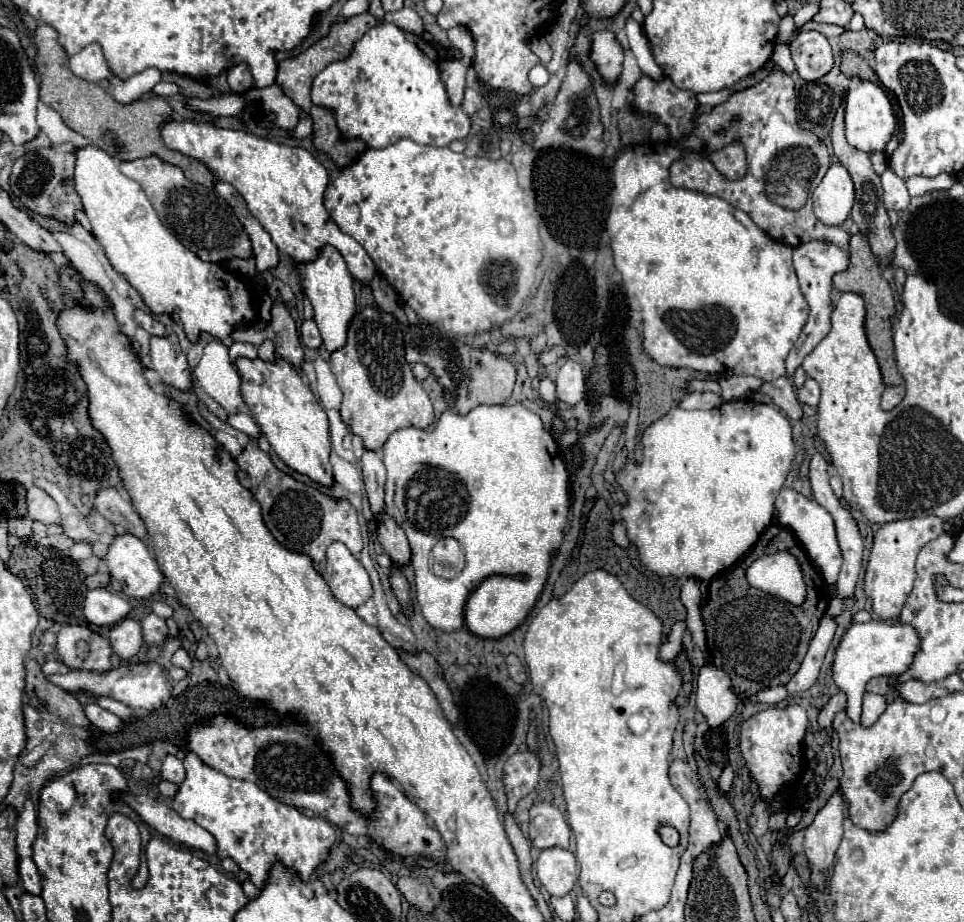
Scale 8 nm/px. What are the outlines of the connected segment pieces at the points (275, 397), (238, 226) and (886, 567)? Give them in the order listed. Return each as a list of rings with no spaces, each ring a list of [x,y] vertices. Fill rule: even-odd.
[[[238,357],[236,371],[242,379],[242,399],[248,405],[252,417],[260,425],[274,453],[294,471],[308,475],[320,485],[332,485],[334,473],[328,461],[330,441],[328,441],[328,417],[320,403],[316,403],[314,393],[302,381],[300,371],[294,369],[286,359],[276,359],[272,363],[256,359]]]
[[[148,155],[134,161],[122,161],[120,171],[138,181],[148,195],[160,221],[176,233],[176,239],[190,251],[194,251],[202,261],[220,263],[220,259],[250,259],[252,243],[246,235],[242,223],[234,215],[232,207],[214,191],[214,187],[202,187],[188,181],[180,167],[166,163],[156,155]]]
[[[932,515],[892,521],[892,523],[882,525],[876,531],[868,569],[866,569],[866,579],[864,579],[866,581],[864,591],[868,599],[872,601],[872,613],[876,613],[884,621],[898,619],[900,609],[906,603],[906,597],[910,595],[914,579],[916,579],[916,571],[914,571],[916,555],[928,541],[938,539],[942,533],[944,533],[944,521]]]

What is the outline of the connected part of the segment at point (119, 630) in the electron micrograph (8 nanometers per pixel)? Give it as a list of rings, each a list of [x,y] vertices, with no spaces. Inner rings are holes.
[[[126,617],[120,623],[116,623],[110,629],[110,635],[108,637],[110,637],[112,649],[124,661],[130,661],[140,651],[142,641],[144,641],[142,639],[142,625],[140,625],[140,621],[130,619],[130,617]]]

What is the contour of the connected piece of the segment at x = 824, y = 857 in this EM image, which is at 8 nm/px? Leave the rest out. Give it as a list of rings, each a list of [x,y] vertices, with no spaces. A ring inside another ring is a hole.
[[[838,791],[832,793],[828,803],[816,813],[812,825],[808,825],[804,837],[804,853],[812,867],[812,885],[822,889],[826,869],[834,861],[834,853],[842,837],[842,819],[844,819],[844,797]]]

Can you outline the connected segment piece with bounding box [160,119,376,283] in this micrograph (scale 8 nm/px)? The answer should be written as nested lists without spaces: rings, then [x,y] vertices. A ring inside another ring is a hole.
[[[168,119],[160,123],[160,135],[168,149],[196,157],[208,165],[214,177],[234,185],[246,199],[250,213],[270,233],[276,247],[288,253],[294,261],[312,261],[312,257],[316,257],[316,249],[330,243],[340,249],[350,273],[358,281],[370,283],[376,267],[364,247],[350,235],[342,233],[324,209],[328,171],[312,153],[302,147],[262,139],[242,129],[222,129],[208,121],[194,123],[188,119]]]

